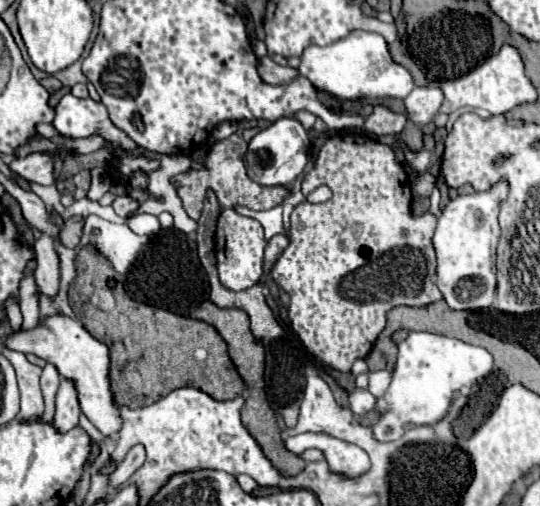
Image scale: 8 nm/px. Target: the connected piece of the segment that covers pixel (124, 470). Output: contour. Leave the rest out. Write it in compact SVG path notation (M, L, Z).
M134 445L130 449L130 453L126 455L126 459L122 459L122 463L118 465L118 469L110 475L110 485L112 487L120 487L124 483L128 483L128 479L132 477L132 473L144 463L146 453L144 453L144 445Z

